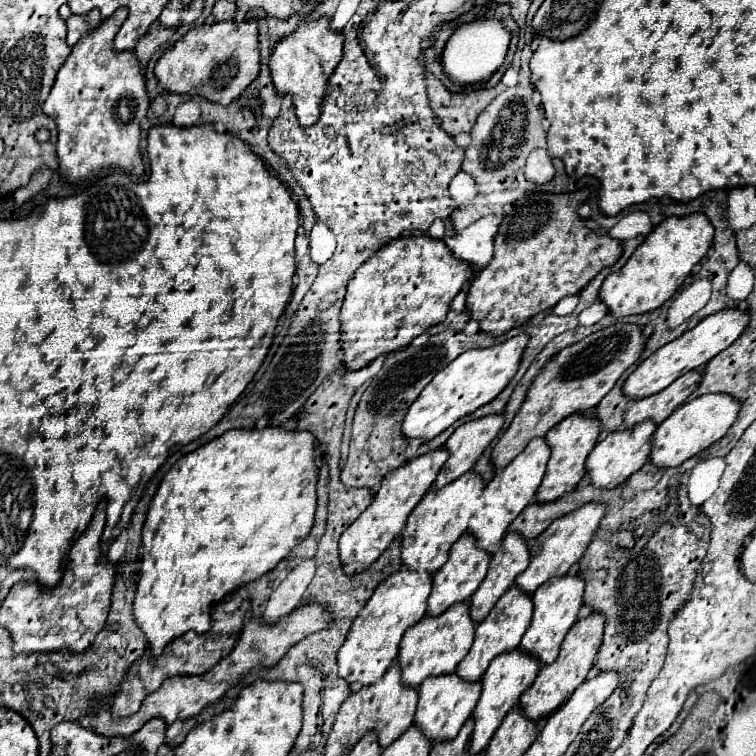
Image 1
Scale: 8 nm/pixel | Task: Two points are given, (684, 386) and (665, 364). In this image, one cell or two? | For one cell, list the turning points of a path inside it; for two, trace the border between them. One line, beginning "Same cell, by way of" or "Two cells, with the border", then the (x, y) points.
Two cells, with the border (634, 400), (659, 393), (659, 391), (669, 387), (673, 381), (682, 377), (685, 373), (704, 367)

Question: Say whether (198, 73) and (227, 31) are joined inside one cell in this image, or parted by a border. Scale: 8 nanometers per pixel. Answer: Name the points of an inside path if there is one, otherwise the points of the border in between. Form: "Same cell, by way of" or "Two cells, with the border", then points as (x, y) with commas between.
Same cell, by way of (212, 51)

